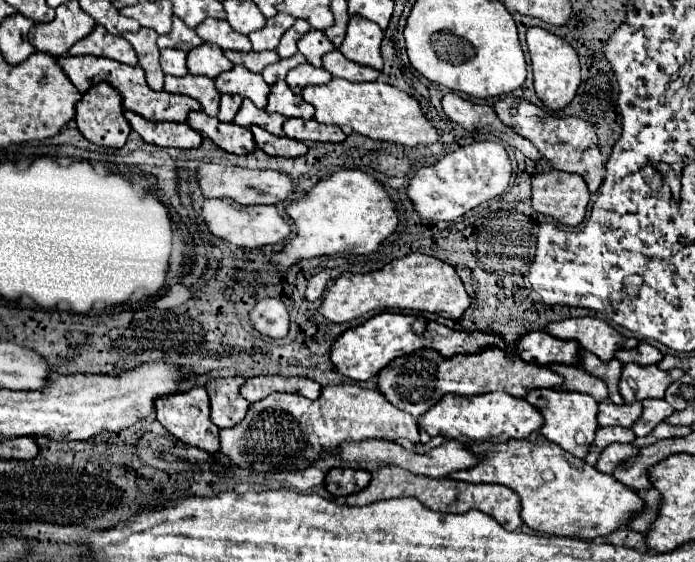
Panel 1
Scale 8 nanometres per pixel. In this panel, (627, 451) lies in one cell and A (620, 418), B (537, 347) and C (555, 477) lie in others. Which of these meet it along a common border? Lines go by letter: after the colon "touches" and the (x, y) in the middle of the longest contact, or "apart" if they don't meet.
A: apart
B: apart
C: touches (601, 471)

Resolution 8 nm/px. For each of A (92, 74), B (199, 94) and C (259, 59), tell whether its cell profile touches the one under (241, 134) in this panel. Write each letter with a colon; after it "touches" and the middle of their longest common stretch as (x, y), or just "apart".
A: touches (191, 111)
B: touches (208, 114)
C: apart

